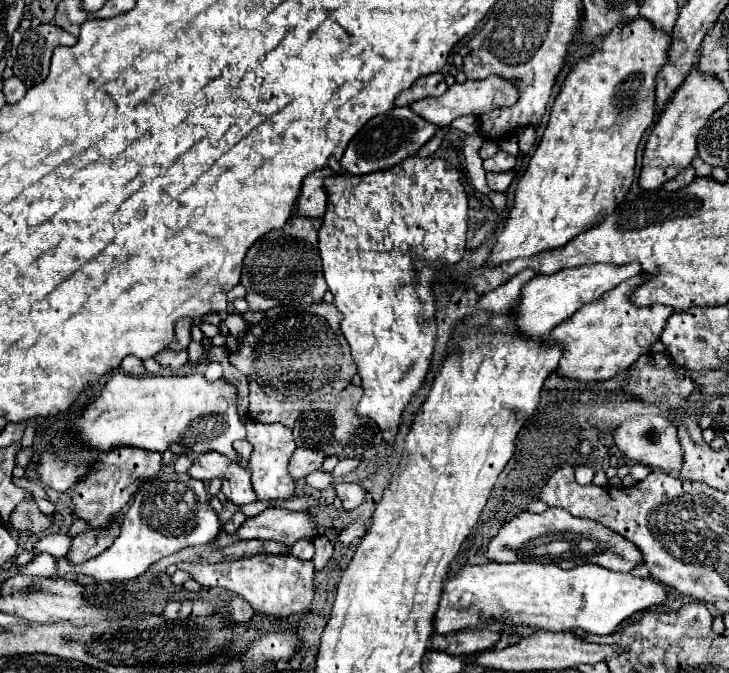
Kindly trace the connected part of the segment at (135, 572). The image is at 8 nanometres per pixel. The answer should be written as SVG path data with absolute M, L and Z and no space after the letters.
M174 471L160 473L156 477L146 479L140 485L140 489L134 495L134 501L130 503L128 511L124 513L124 519L122 519L122 525L120 525L120 535L114 539L114 543L104 553L100 553L98 557L94 557L90 561L78 563L78 565L68 561L66 557L58 557L56 559L58 575L52 577L52 579L66 577L66 575L88 575L98 583L100 581L130 581L130 579L138 579L142 573L146 573L146 569L152 563L160 561L162 557L172 555L172 553L180 551L184 547L190 547L190 545L206 545L206 541L212 541L212 537L216 537L220 527L222 527L220 517L210 507L210 493L208 493L208 489L206 489L206 485L202 481L192 479L186 473L174 473Z

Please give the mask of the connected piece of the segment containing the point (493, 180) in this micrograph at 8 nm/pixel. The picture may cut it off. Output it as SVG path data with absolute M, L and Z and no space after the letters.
M506 171L506 173L486 173L488 179L488 187L492 191L506 191L514 179L514 171Z

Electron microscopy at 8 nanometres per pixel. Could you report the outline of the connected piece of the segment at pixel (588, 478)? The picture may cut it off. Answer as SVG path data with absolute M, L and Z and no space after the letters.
M580 465L580 467L576 467L576 483L580 483L580 485L590 485L592 483L592 479L594 479L594 469L592 467L588 467L588 465Z

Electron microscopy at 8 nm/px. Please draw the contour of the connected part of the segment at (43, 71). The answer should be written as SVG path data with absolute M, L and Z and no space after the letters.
M38 25L24 31L24 39L18 45L14 61L14 75L20 77L28 87L40 83L48 75L50 57L58 45L76 45L76 37L56 25Z

